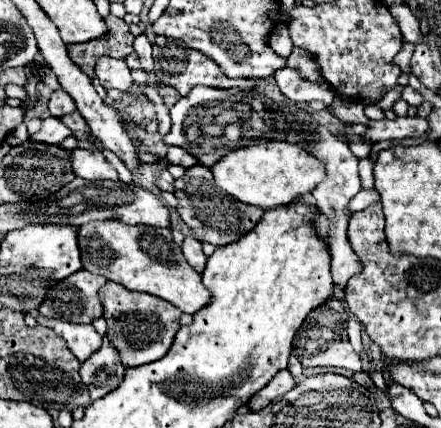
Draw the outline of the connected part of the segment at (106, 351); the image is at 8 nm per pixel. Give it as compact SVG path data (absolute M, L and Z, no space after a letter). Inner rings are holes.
M103 337L101 349L97 349L85 363L81 363L79 373L93 401L101 399L103 395L111 393L117 385L121 385L125 377L125 367L109 337Z

